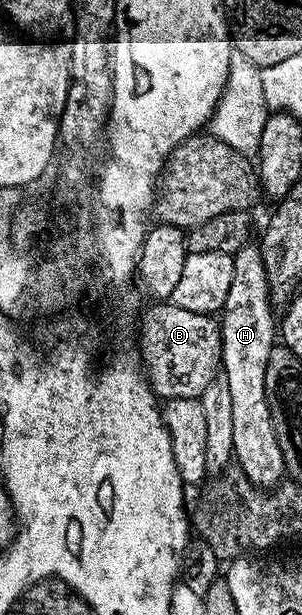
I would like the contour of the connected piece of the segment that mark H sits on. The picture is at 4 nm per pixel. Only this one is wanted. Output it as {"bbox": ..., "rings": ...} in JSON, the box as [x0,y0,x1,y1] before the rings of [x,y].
{"bbox":[219,246,286,489],"rings":[[[259,246],[243,247],[232,256],[232,260],[234,281],[230,281],[230,293],[226,293],[222,318],[219,320],[222,378],[226,385],[230,385],[234,424],[232,454],[235,466],[255,487],[271,489],[286,475],[282,449],[278,445],[278,437],[274,437],[274,421],[266,401],[266,361],[278,339],[278,319],[268,297],[266,269],[262,265]]]}

